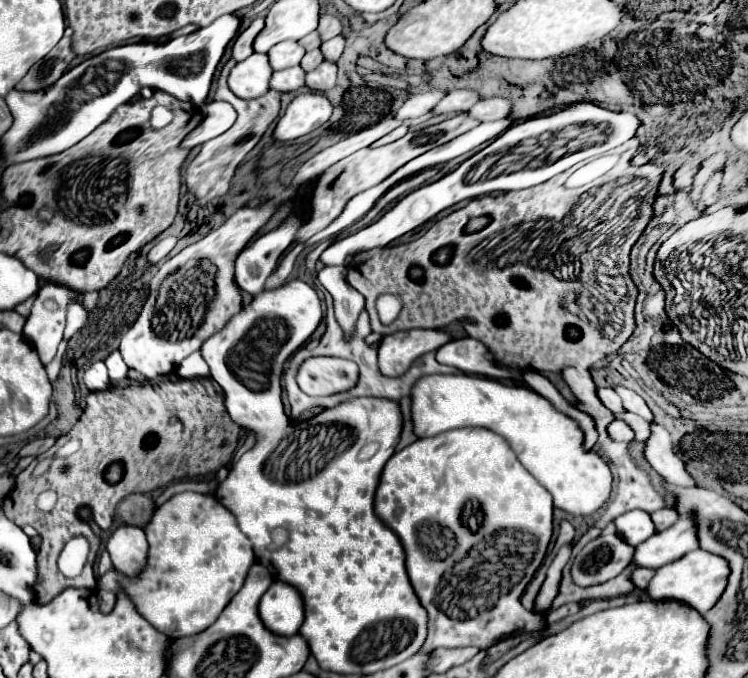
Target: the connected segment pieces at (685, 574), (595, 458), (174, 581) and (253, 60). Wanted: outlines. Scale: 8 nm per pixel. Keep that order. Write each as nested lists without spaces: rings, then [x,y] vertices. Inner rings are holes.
[[[696,549],[696,551],[686,553],[682,559],[660,567],[656,571],[654,579],[650,581],[650,585],[646,589],[646,595],[654,597],[658,601],[676,599],[684,605],[690,605],[690,607],[698,609],[700,613],[706,613],[722,597],[722,593],[728,585],[728,573],[730,573],[730,565],[724,557],[714,555],[714,553],[706,553],[704,549]]]
[[[464,373],[420,377],[420,381],[414,385],[414,391],[412,391],[412,421],[414,421],[414,433],[418,437],[432,437],[442,431],[450,431],[458,427],[486,427],[502,435],[510,443],[510,447],[516,451],[520,463],[538,479],[542,487],[550,491],[550,495],[554,497],[554,507],[570,515],[588,517],[596,513],[612,493],[612,471],[608,463],[602,459],[602,455],[598,455],[596,451],[584,449],[584,431],[580,429],[578,421],[558,411],[546,397],[542,397],[540,393],[528,387],[518,387],[518,385],[500,383],[494,379],[464,375]],[[424,379],[444,379],[444,399],[440,399],[438,395],[432,397],[432,393],[428,393],[426,389]]]
[[[184,491],[168,499],[164,505],[160,505],[150,523],[144,527],[148,537],[148,557],[144,569],[134,575],[126,577],[118,569],[106,571],[102,577],[98,577],[98,589],[106,589],[112,595],[118,595],[122,589],[128,595],[128,599],[134,603],[136,611],[160,633],[166,637],[192,637],[194,633],[202,633],[220,617],[228,601],[232,601],[234,593],[242,589],[248,569],[254,563],[252,553],[252,541],[240,531],[238,521],[234,515],[220,505],[220,501],[214,495]]]
[[[252,53],[248,59],[236,63],[236,67],[230,71],[228,85],[234,95],[242,99],[254,99],[268,93],[270,77],[272,67],[268,65],[268,55]]]

